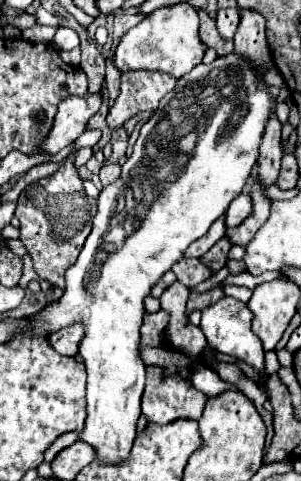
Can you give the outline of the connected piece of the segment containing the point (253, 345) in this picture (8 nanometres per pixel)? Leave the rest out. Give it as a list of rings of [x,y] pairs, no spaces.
[[[221,298],[217,304],[209,306],[203,310],[203,316],[201,316],[201,330],[205,332],[205,338],[207,342],[221,354],[227,354],[239,362],[245,362],[247,366],[255,368],[259,372],[259,390],[263,394],[267,394],[267,380],[269,380],[269,374],[265,370],[265,350],[263,350],[263,344],[261,340],[251,332],[251,312],[247,308],[247,304],[243,304],[241,300],[235,300],[235,298]]]

